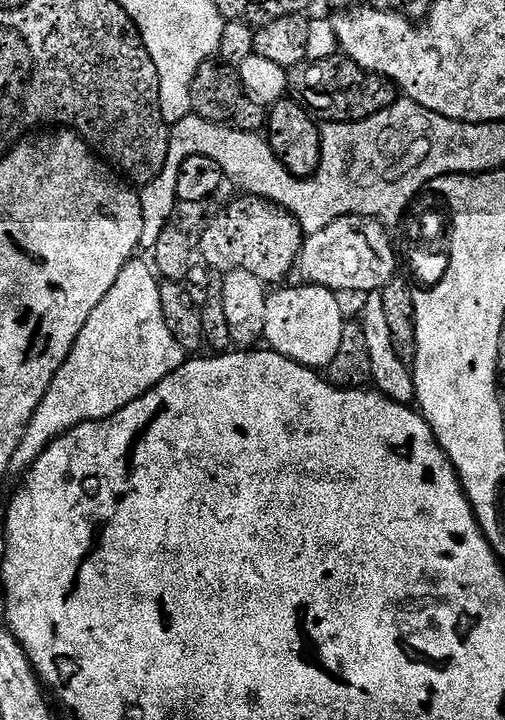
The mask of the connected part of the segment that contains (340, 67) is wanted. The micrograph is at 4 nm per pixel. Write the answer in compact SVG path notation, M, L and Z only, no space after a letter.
M341 53L299 64L288 71L288 96L306 110L313 120L325 123L356 123L396 103L398 90L392 81L369 73Z

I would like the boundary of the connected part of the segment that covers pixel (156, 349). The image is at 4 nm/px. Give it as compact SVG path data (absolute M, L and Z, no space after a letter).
M133 258L128 261L122 274L118 274L118 282L110 286L110 294L106 294L102 302L98 302L94 314L86 318L82 334L78 334L66 362L62 362L58 374L54 374L54 382L50 382L50 390L46 390L46 398L38 402L38 410L34 410L34 418L30 418L26 434L22 434L22 442L18 442L18 450L14 450L14 458L10 458L9 473L27 472L32 463L59 436L64 436L79 424L110 418L115 412L122 410L122 406L130 406L130 402L134 402L139 396L158 386L162 378L166 378L184 365L186 359L184 348L178 346L178 342L174 342L174 334L170 334L169 328L166 327L166 318L162 318L161 281L150 267L149 261L140 259Z

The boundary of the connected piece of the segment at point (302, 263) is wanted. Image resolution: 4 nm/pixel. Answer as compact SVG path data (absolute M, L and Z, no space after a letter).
M362 216L338 218L305 239L295 271L298 276L300 272L304 284L317 284L337 294L381 291L397 275L396 252L388 232L389 229L377 220Z

